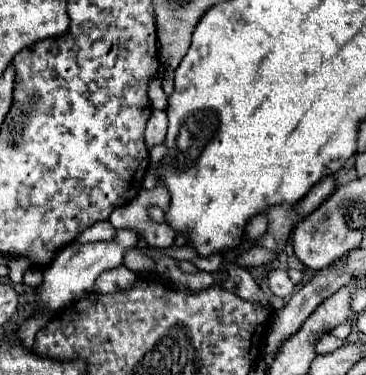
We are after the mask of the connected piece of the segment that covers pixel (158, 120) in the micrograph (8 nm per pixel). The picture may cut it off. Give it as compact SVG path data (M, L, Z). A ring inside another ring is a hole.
M152 111L146 127L146 143L148 147L154 147L166 139L166 129L168 129L168 117L164 111Z

